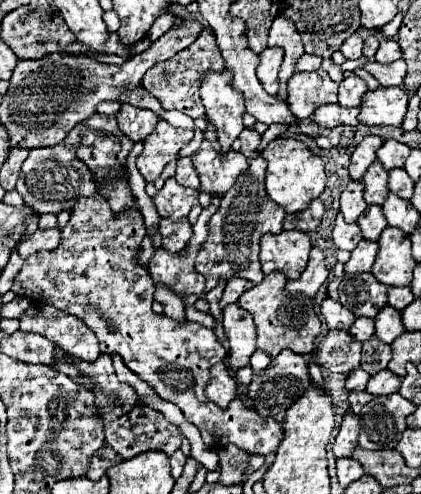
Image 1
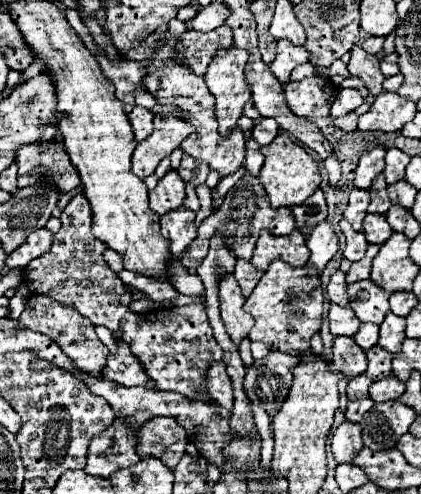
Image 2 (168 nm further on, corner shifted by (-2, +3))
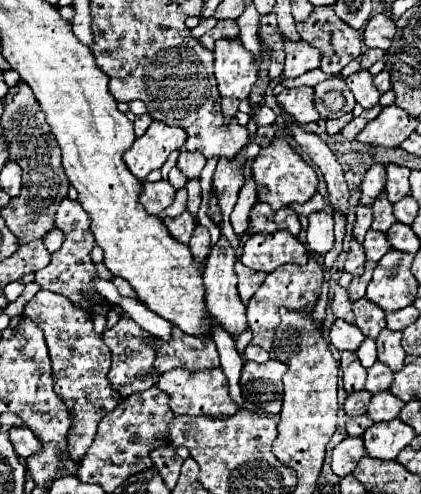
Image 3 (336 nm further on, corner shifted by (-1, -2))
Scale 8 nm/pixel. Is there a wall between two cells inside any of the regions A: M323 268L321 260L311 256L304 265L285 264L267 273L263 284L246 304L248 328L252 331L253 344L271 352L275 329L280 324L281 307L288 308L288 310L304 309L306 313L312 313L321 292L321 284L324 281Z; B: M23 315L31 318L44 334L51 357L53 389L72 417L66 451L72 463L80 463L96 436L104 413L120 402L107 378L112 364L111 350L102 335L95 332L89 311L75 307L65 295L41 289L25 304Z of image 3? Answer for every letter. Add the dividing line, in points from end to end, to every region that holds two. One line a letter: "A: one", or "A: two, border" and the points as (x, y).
A: one
B: one

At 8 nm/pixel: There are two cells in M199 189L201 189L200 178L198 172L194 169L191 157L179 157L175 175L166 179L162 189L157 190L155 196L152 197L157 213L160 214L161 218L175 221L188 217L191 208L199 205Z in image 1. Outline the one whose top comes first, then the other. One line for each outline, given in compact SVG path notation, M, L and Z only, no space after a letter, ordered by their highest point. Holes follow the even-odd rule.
M179 157L173 177L182 186L192 188L193 190L201 189L200 178L198 172L194 169L191 157Z
M174 177L165 180L161 190L152 197L157 213L161 218L178 221L188 217L191 208L199 205L199 190L178 184Z

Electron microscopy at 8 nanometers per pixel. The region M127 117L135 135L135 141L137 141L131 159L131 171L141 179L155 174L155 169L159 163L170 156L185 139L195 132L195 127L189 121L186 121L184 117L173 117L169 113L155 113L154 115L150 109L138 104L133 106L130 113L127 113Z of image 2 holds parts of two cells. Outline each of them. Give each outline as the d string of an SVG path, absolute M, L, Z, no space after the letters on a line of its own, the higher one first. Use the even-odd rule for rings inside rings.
M133 106L132 111L127 113L128 121L135 135L135 141L140 142L147 139L154 131L153 120L155 115L146 107Z
M155 113L154 131L147 139L137 142L131 159L131 171L145 179L155 174L159 163L170 156L192 133L195 127L184 117Z

